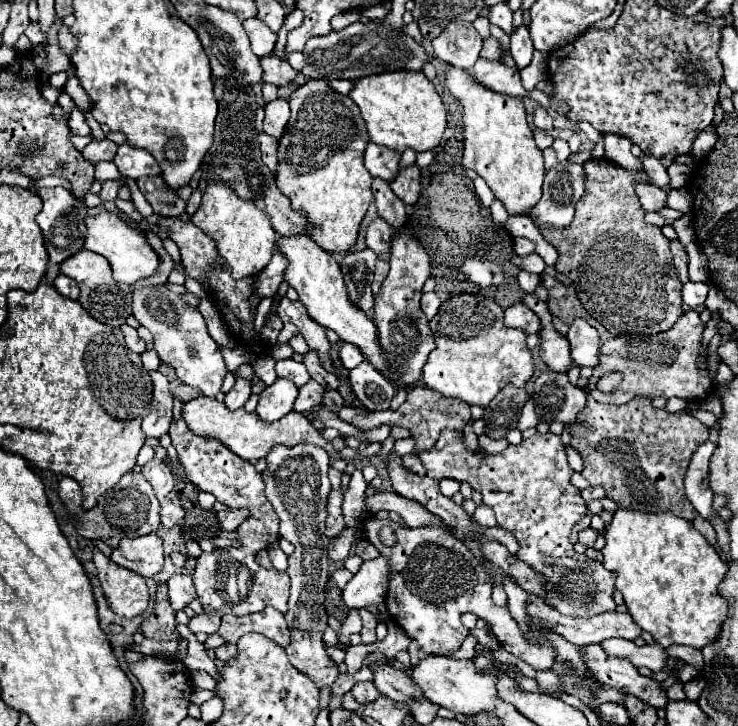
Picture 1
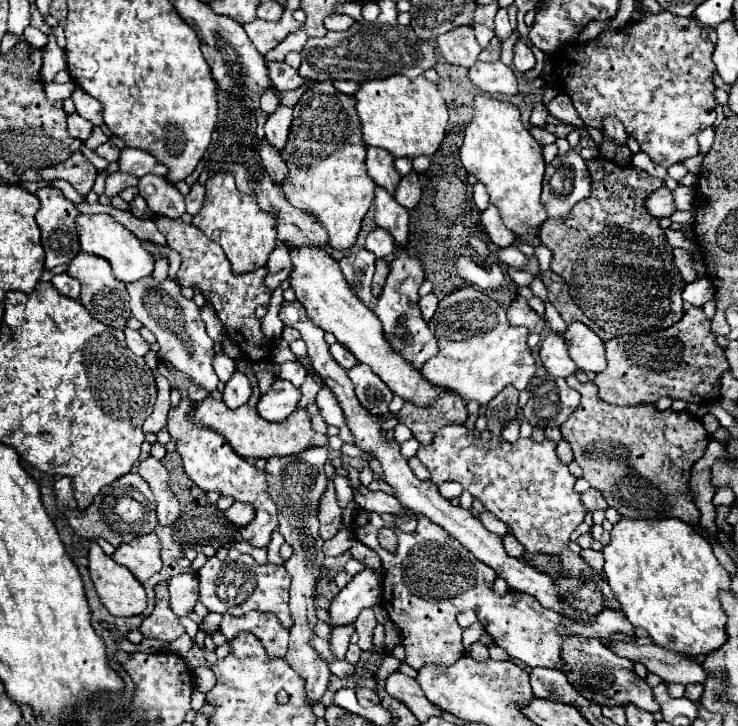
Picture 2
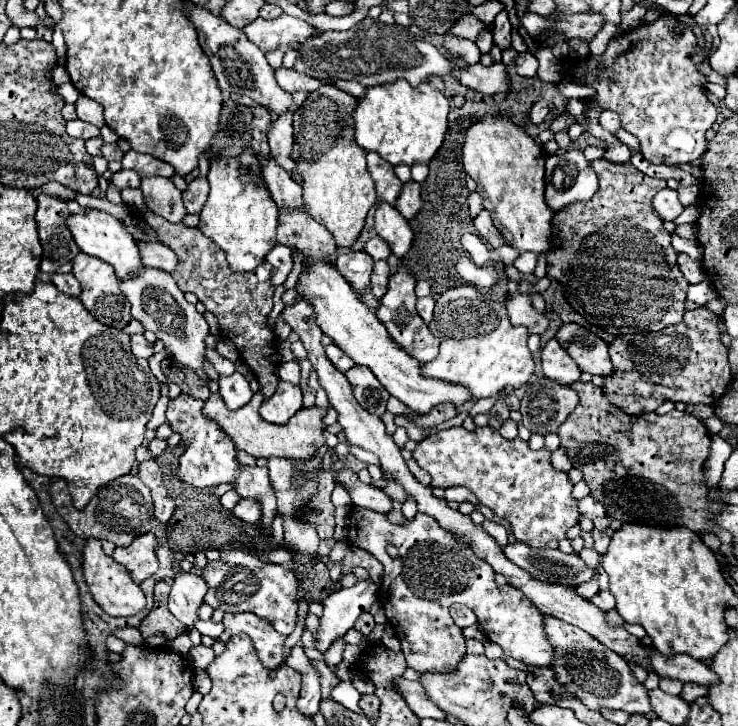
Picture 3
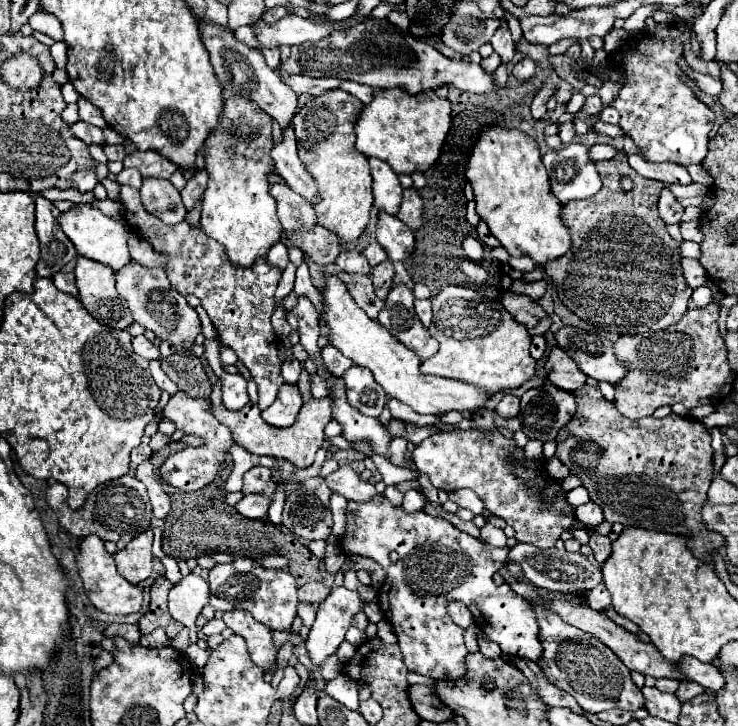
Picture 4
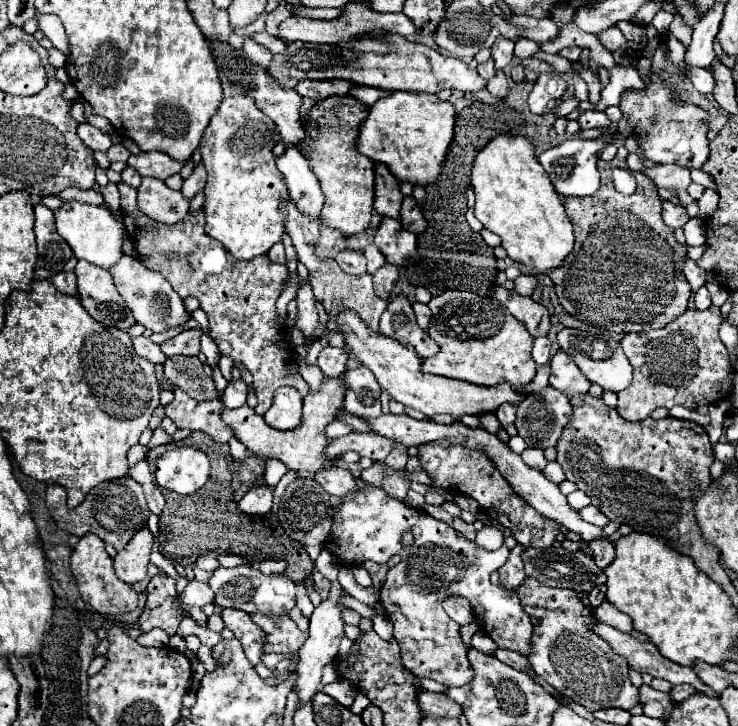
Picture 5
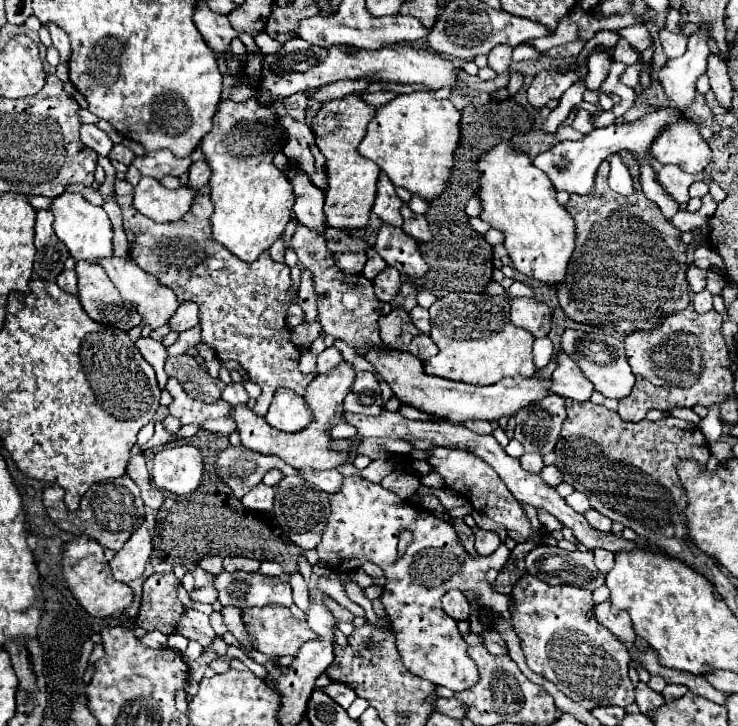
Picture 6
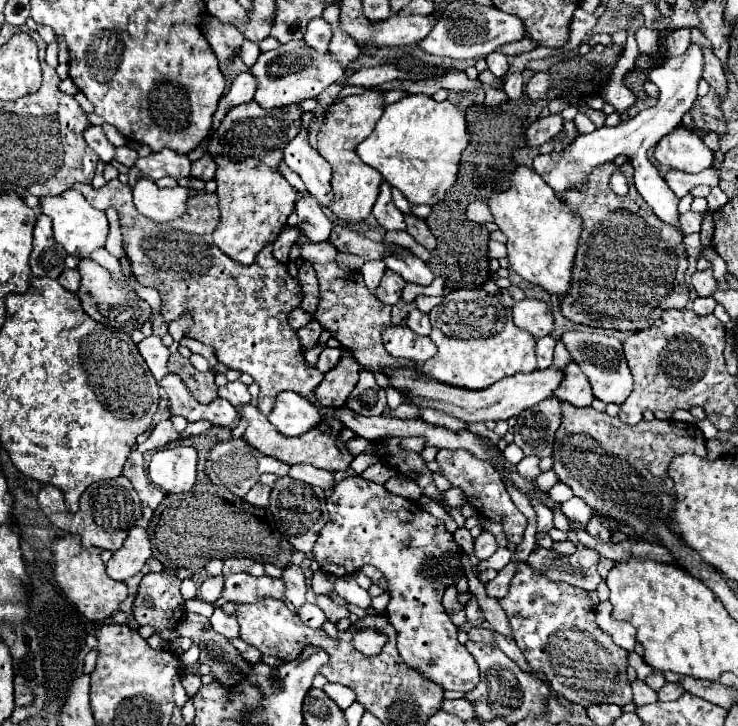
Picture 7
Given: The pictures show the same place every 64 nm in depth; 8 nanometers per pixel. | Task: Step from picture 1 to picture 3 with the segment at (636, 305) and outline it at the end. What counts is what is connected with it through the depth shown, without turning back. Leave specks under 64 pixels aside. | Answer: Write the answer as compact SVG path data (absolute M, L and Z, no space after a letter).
M604 158L592 160L590 166L598 176L600 188L590 200L572 203L572 206L560 210L554 216L550 236L552 248L546 256L548 274L562 282L564 296L578 314L582 314L590 324L614 336L658 332L666 326L678 324L684 316L688 282L676 264L678 254L670 246L670 234L662 228L660 216L656 216L652 208L654 194L662 190L666 182L644 176L644 172L632 168L632 164L614 164Z

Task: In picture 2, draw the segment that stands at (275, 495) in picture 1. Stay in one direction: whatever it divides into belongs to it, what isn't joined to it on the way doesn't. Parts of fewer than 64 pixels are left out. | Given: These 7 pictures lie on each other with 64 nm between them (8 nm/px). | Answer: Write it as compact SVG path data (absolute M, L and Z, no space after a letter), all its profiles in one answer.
M304 448L304 452L298 452L296 456L272 456L266 460L266 480L268 480L268 492L274 504L278 506L278 520L280 520L280 534L284 540L294 548L294 554L284 562L284 568L292 576L290 586L290 646L286 652L286 662L306 680L306 692L308 700L316 704L330 682L330 666L324 662L324 658L312 648L310 640L314 634L314 624L318 620L316 616L316 584L322 578L324 568L324 540L320 538L320 520L318 520L318 506L320 498L326 490L328 478L324 474L324 464L328 462L328 448Z

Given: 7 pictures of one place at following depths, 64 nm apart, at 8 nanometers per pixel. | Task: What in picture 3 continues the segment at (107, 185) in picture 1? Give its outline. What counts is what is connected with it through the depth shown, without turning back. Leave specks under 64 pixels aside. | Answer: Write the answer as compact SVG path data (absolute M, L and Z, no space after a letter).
M120 170L120 172L112 174L110 184L114 184L118 190L138 188L138 186L140 186L140 176L138 176L138 172L134 172L134 170Z

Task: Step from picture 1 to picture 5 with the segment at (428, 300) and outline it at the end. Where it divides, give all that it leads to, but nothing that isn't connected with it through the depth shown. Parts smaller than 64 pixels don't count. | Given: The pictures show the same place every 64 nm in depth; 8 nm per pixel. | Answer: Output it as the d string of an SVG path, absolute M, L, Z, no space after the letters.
M414 302L412 304L412 308L414 308L414 314L416 314L416 322L418 322L418 326L422 328L422 330L428 330L428 324L430 324L430 308L428 308L428 304L422 304L422 302Z

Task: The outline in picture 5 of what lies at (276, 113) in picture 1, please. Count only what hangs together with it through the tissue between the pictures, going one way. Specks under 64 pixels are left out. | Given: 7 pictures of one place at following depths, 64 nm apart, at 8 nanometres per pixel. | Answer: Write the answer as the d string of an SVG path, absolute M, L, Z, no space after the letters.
M284 148L284 152L276 156L276 166L282 172L290 198L298 208L310 218L320 218L324 194L304 156L296 148Z

